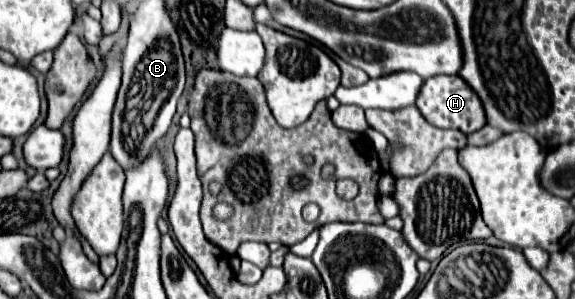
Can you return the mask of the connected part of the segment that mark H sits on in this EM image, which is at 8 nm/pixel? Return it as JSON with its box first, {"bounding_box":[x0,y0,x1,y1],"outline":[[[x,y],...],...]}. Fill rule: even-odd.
{"bounding_box":[416,76,486,134],"outline":[[[460,76],[428,78],[420,90],[420,100],[416,100],[416,106],[422,112],[422,116],[438,128],[454,128],[454,130],[460,130],[464,134],[472,134],[486,124],[482,100],[476,96],[476,92]]]}

